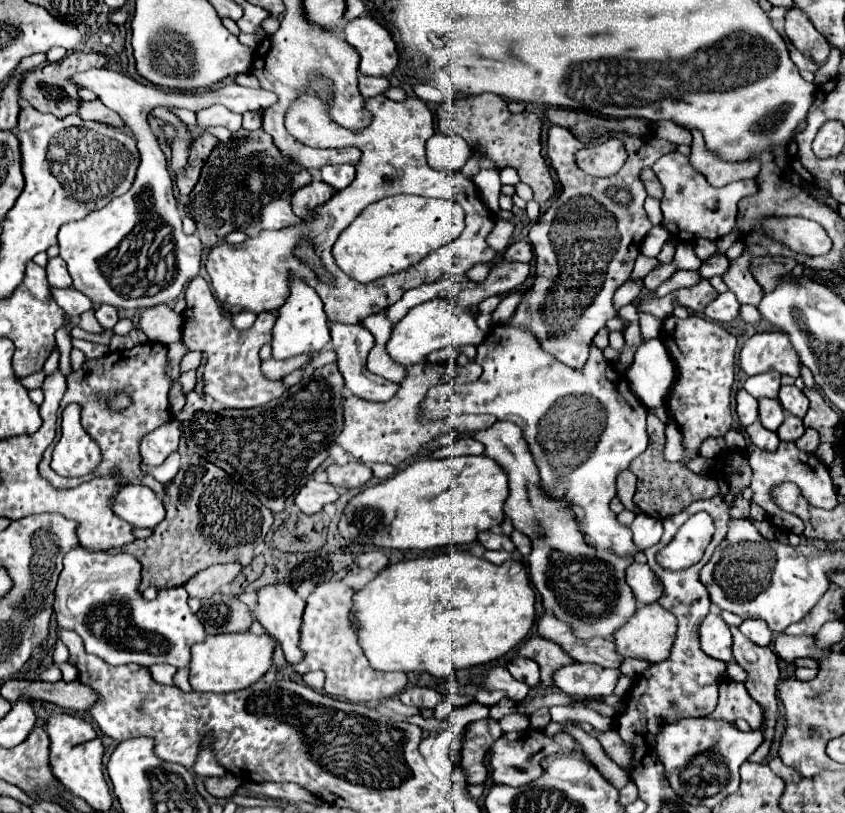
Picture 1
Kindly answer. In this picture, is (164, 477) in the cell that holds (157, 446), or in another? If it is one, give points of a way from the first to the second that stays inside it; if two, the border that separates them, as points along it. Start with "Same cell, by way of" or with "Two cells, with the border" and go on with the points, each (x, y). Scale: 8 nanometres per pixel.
Two cells, with the border (141, 463), (147, 464), (149, 467), (158, 467), (166, 461), (168, 456), (177, 451)

